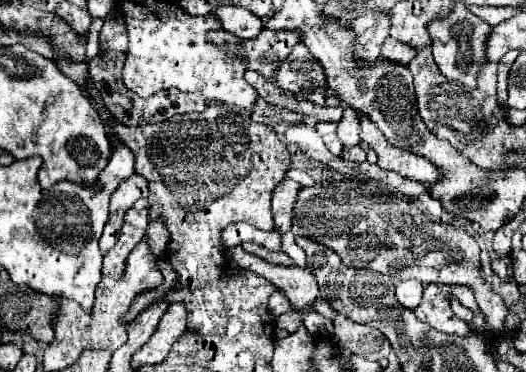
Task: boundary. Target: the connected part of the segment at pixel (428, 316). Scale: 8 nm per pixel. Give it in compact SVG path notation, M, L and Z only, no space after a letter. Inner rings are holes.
M426 285L424 287L424 297L420 305L414 309L414 315L422 321L434 327L436 331L444 333L454 333L460 337L468 337L472 333L470 325L466 325L462 319L458 319L452 313L450 299L444 293L440 285Z

